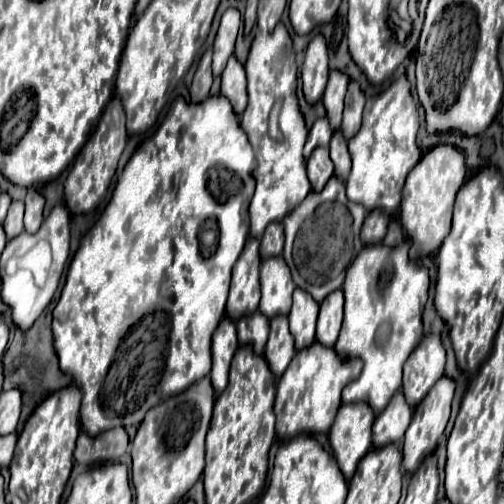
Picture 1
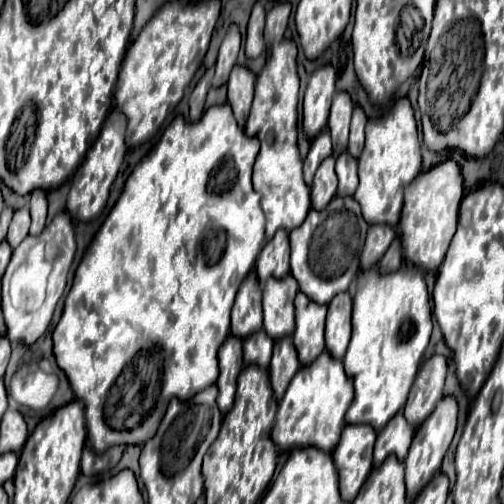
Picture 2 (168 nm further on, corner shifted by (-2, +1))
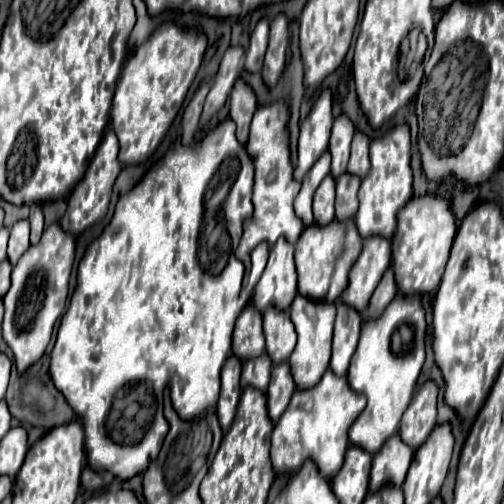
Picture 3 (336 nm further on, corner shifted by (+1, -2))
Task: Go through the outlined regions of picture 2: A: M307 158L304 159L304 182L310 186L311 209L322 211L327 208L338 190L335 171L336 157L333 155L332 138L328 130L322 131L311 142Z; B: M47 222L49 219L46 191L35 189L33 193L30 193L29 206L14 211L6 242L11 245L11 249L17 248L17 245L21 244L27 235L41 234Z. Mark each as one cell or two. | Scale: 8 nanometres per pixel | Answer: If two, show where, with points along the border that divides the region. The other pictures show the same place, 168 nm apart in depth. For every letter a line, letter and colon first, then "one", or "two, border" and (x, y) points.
A: two, border (332, 155), (329, 155), (318, 165), (310, 187)
B: two, border (29, 206), (30, 220), (29, 234)

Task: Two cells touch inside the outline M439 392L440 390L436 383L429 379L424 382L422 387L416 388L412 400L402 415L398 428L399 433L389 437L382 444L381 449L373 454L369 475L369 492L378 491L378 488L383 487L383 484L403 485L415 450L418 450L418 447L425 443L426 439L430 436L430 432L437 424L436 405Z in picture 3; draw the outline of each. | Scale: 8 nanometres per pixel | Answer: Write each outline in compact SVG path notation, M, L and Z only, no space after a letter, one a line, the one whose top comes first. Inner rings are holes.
M427 379L422 387L416 388L399 423L398 432L402 442L412 449L425 443L437 422L437 398L439 388L433 380Z
M396 433L382 444L380 450L373 454L369 475L369 492L378 491L383 484L403 485L415 449L402 442Z

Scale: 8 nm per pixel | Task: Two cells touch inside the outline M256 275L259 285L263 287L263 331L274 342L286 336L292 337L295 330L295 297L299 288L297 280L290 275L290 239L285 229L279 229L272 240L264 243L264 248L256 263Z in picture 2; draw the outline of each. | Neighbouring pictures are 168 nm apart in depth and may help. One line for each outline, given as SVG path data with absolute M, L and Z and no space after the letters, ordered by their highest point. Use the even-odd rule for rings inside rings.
M279 229L272 240L264 243L255 271L261 287L268 278L282 279L290 275L290 239L287 230Z
M292 275L285 278L268 278L262 292L262 309L263 309L263 331L272 338L274 342L282 340L286 336L292 337L295 330L295 297L299 285Z

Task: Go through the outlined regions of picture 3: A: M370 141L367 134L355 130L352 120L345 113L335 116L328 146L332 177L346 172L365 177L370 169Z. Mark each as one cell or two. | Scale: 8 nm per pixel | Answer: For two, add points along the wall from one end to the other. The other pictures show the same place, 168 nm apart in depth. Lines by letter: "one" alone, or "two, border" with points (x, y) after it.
A: two, border (355, 130), (350, 142), (346, 165), (347, 171)

